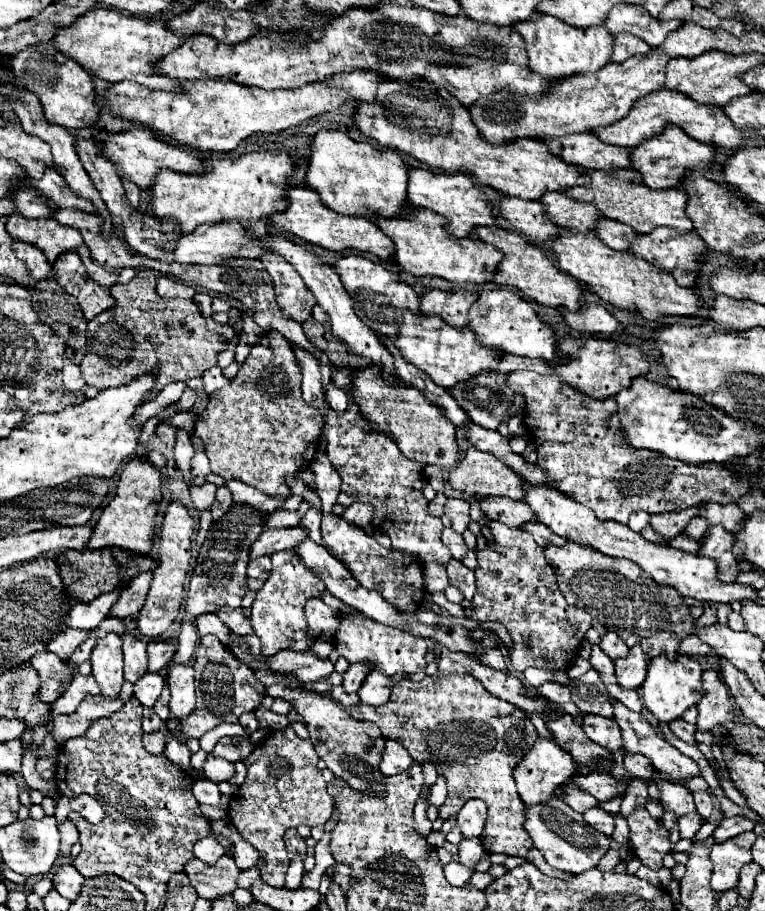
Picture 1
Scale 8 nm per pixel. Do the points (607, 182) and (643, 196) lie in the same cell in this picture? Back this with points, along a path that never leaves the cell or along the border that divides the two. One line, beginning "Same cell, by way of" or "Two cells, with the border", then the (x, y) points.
Same cell, by way of (626, 187)

